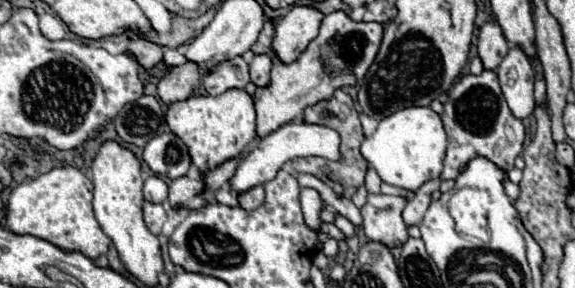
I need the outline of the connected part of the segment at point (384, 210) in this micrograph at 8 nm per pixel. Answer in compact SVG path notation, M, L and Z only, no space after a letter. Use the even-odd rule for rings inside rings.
M368 194L368 202L360 208L364 218L362 228L368 240L378 240L390 248L404 244L408 240L408 226L402 218L404 206L404 196Z

